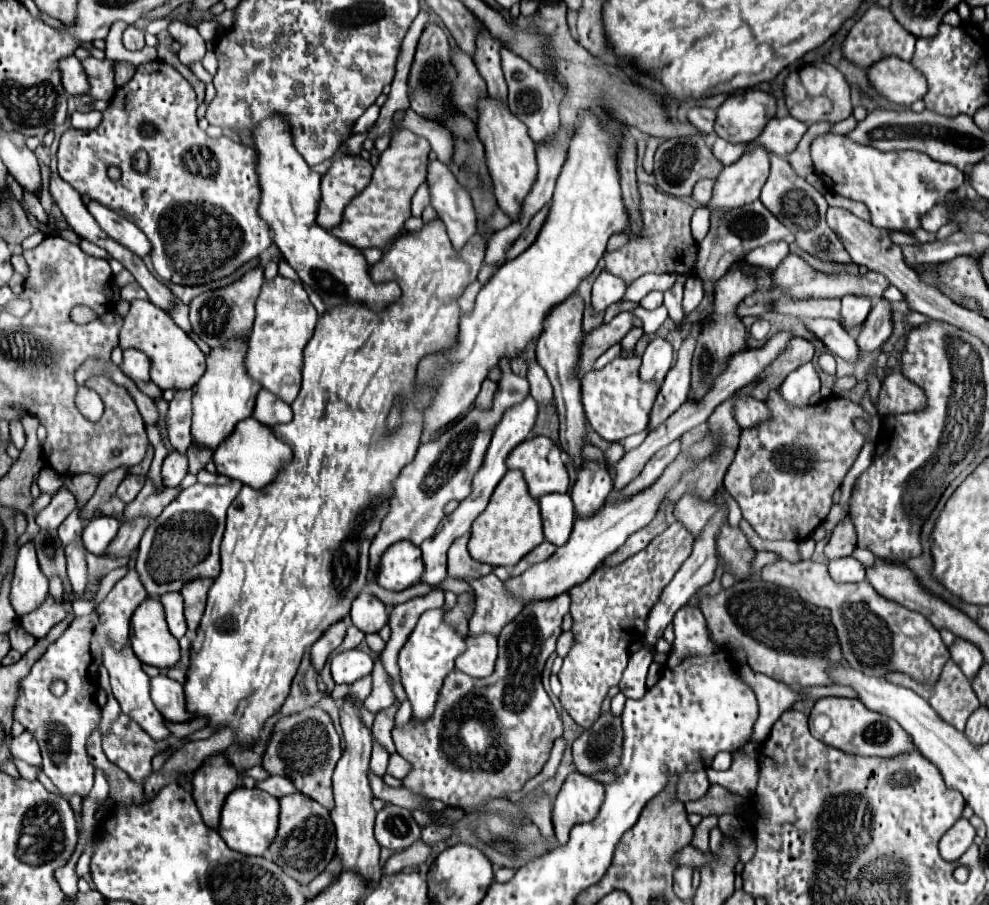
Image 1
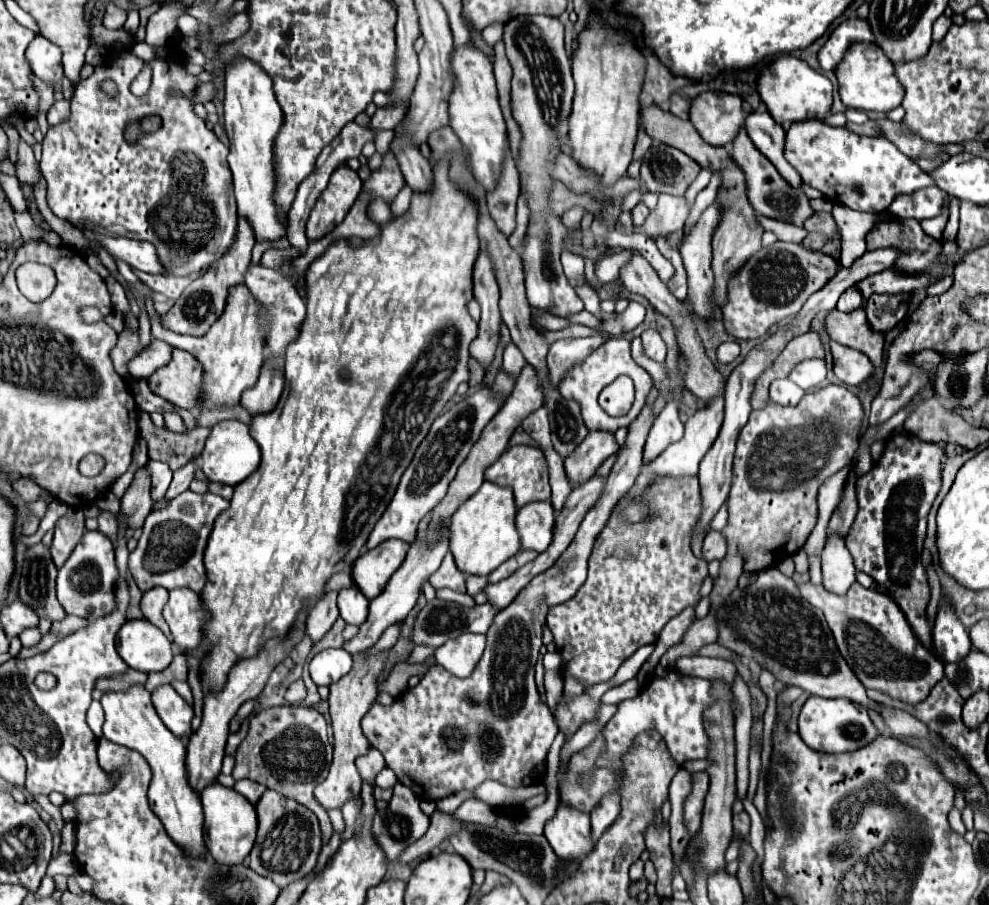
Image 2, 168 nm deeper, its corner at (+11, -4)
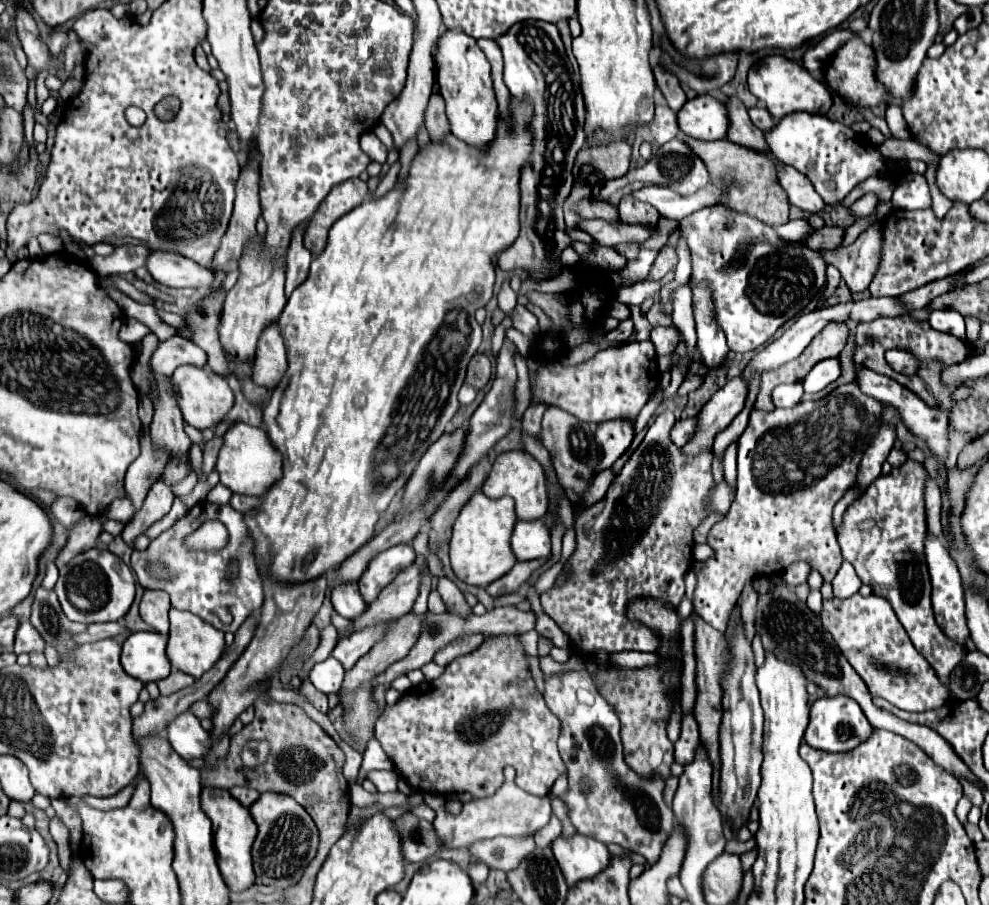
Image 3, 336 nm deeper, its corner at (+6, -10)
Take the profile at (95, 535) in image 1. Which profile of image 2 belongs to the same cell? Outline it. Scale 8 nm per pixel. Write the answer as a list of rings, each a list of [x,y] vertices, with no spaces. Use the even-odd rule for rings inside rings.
[[[86,532],[80,544],[74,548],[64,566],[58,568],[58,600],[66,614],[74,614],[80,618],[88,616],[106,616],[116,610],[116,580],[118,568],[114,560],[114,546],[102,532]]]

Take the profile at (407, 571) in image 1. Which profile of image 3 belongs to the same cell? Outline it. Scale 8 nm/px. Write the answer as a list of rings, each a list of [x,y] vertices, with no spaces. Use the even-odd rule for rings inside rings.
[[[399,544],[393,546],[389,550],[385,550],[383,554],[377,554],[377,558],[373,558],[373,562],[369,562],[365,574],[359,578],[359,590],[361,596],[367,604],[371,604],[377,594],[405,568],[411,566],[415,560],[415,552],[411,546],[407,544]]]

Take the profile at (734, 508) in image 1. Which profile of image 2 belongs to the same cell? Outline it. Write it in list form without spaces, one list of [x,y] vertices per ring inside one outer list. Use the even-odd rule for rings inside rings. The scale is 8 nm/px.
[[[710,530],[708,536],[704,538],[704,544],[702,544],[702,558],[706,562],[712,562],[712,560],[722,560],[724,556],[726,556],[724,536],[716,530]]]

